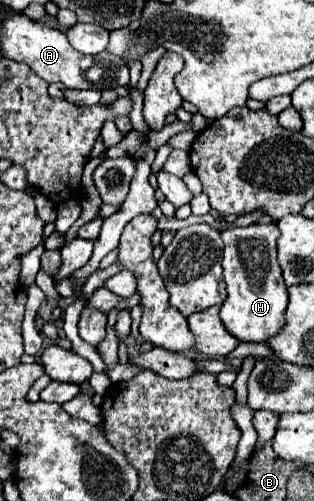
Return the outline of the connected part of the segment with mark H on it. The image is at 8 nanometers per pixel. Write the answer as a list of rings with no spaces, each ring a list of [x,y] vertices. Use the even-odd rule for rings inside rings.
[[[255,223],[249,227],[227,227],[221,231],[225,243],[223,251],[223,279],[227,283],[227,299],[221,305],[221,321],[243,343],[263,343],[279,333],[287,307],[287,285],[277,263],[277,237],[275,223]]]

